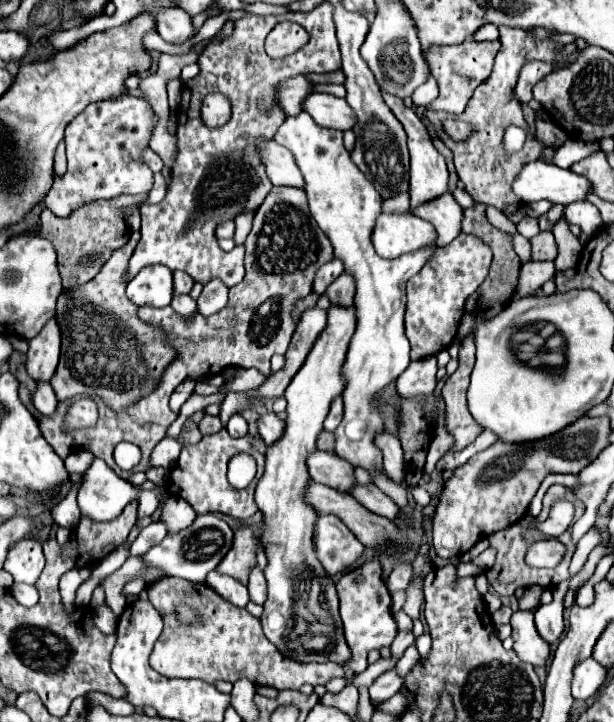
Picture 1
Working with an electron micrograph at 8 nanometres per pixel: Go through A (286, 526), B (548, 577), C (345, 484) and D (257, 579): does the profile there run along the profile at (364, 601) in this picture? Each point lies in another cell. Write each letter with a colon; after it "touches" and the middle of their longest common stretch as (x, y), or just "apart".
A: touches (344, 636)
B: apart
C: apart
D: apart

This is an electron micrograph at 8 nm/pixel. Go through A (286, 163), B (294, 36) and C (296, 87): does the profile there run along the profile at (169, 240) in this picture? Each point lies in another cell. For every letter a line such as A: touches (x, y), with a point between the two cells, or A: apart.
A: touches (263, 162)
B: touches (294, 51)
C: touches (276, 92)

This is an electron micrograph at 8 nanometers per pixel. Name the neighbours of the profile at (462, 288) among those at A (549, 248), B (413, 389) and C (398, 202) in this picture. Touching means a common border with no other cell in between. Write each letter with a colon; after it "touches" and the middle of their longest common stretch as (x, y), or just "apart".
A: apart
B: touches (423, 358)
C: apart

